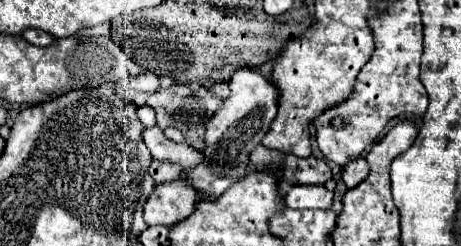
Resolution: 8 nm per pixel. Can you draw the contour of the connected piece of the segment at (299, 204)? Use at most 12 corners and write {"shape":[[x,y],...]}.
{"shape":[[291,185],[289,209],[329,209],[333,193],[323,185]]}

